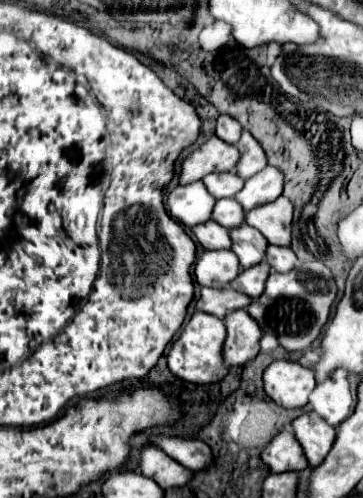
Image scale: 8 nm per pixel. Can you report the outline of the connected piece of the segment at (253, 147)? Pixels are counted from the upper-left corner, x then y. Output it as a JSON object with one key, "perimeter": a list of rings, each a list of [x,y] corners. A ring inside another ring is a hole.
{"perimeter":[[[242,130],[242,136],[240,136],[240,142],[236,142],[236,148],[240,150],[240,160],[236,164],[236,174],[240,178],[246,180],[266,166],[266,154],[262,146],[256,142],[256,138],[248,134],[248,130]]]}

